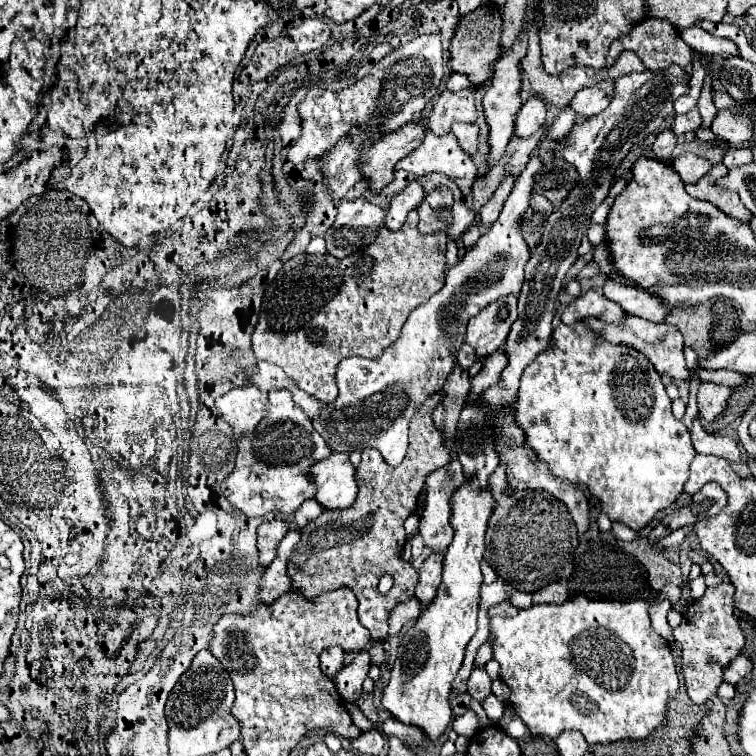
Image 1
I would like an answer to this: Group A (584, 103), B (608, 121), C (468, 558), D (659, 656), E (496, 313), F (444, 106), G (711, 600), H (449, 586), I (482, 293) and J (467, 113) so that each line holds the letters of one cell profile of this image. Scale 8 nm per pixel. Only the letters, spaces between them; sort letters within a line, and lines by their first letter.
A
B
C H
D
E
F J
G
I

